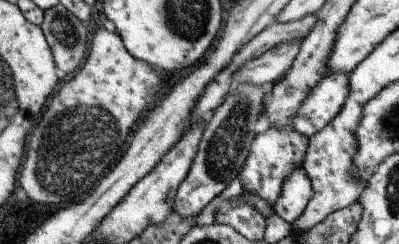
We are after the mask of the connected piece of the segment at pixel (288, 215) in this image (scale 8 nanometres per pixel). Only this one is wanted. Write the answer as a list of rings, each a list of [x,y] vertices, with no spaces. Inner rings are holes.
[[[297,167],[285,178],[278,198],[272,204],[273,212],[291,225],[302,214],[312,195],[310,179],[301,167]]]

